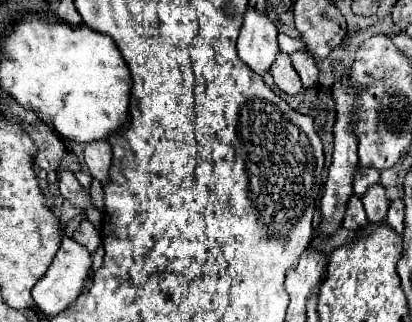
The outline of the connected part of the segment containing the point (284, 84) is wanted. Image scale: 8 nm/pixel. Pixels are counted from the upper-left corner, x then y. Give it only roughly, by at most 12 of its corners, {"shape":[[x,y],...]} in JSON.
{"shape":[[278,53],[272,77],[280,91],[296,95],[302,89],[288,53]]}

